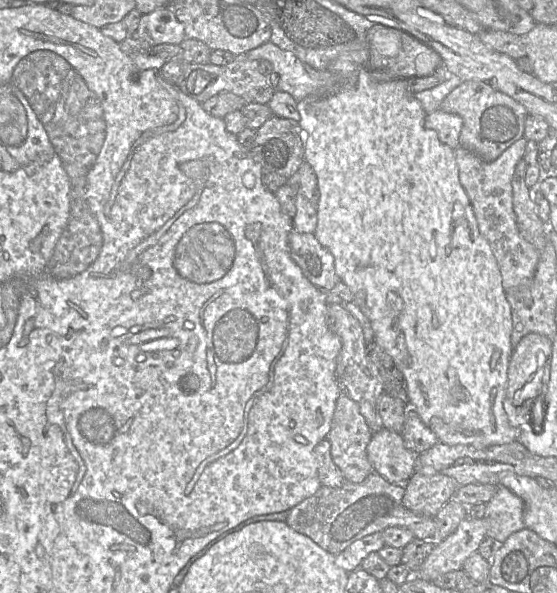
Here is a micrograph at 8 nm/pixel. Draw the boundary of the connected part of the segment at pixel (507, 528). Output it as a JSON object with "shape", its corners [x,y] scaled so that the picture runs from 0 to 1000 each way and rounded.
{"shape":[[[894,818],[889,835],[873,848],[878,877],[874,906],[903,916],[917,901],[943,890],[941,847],[912,823]]]}

